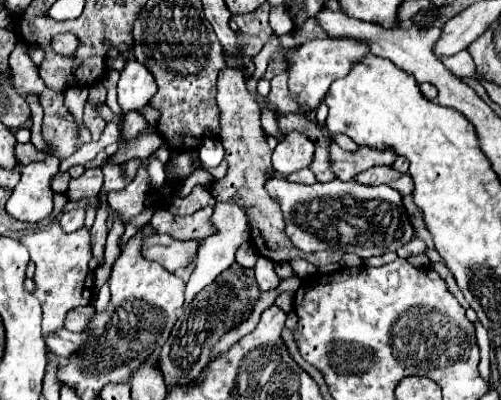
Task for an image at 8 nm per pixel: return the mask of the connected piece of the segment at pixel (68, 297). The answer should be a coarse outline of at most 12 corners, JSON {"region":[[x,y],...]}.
{"region":[[89,228],[21,238],[37,266],[43,336],[95,292]]}

